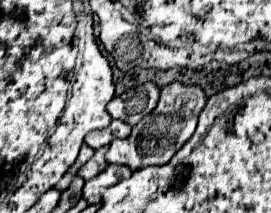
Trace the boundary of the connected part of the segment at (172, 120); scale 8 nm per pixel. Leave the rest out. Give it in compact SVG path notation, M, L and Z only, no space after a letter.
M171 83L161 87L159 93L159 103L153 109L151 115L147 115L145 119L141 119L131 135L127 139L115 139L109 145L109 151L105 155L107 163L115 163L115 165L125 165L131 171L143 169L143 167L151 167L151 165L165 165L167 161L171 161L171 157L191 139L191 135L195 133L197 127L197 117L201 113L201 109L205 107L205 93L201 87L197 85L183 85L183 83Z

